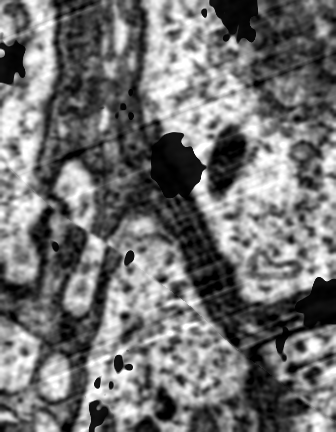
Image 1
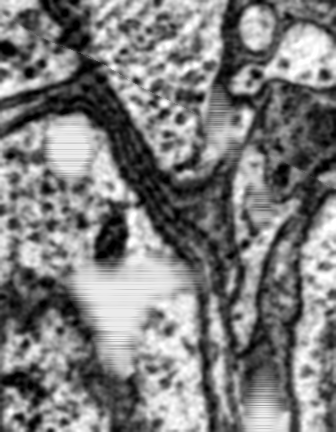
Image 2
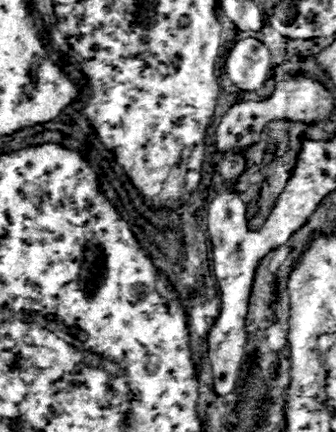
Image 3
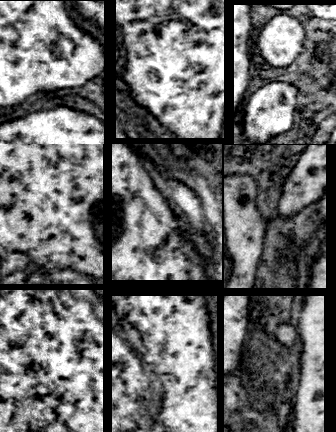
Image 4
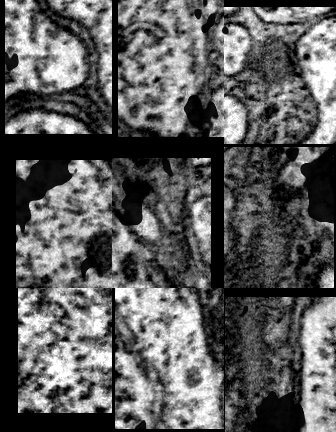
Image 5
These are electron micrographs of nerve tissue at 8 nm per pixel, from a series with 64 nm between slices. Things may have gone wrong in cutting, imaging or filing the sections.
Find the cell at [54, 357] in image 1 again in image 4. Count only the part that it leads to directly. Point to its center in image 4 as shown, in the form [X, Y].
[280, 42]

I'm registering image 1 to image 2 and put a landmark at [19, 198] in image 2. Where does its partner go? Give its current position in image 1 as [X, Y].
[309, 228]

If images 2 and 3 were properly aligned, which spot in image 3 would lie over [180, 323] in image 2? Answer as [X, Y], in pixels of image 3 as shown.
[165, 358]

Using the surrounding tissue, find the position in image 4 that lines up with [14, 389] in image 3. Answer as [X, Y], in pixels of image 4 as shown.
[22, 360]

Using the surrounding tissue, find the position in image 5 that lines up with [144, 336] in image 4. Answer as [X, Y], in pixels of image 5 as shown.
[134, 341]

